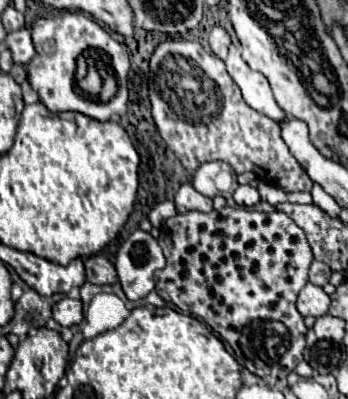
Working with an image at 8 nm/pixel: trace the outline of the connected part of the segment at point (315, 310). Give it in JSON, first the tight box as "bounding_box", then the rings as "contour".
{"bounding_box":[298,283,330,317],"contour":[[[308,283],[300,295],[298,295],[298,311],[302,317],[322,317],[328,313],[328,307],[330,307],[330,297],[322,291],[322,287],[314,285],[314,283]]]}

